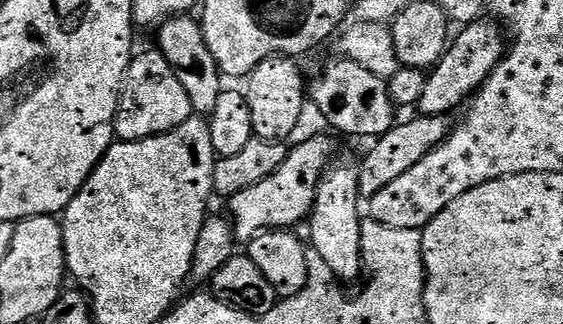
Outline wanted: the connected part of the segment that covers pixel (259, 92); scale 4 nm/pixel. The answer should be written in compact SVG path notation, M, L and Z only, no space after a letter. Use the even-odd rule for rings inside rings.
M277 56L262 60L246 79L250 116L254 120L254 135L262 140L288 140L300 126L306 106L306 78L295 57Z

